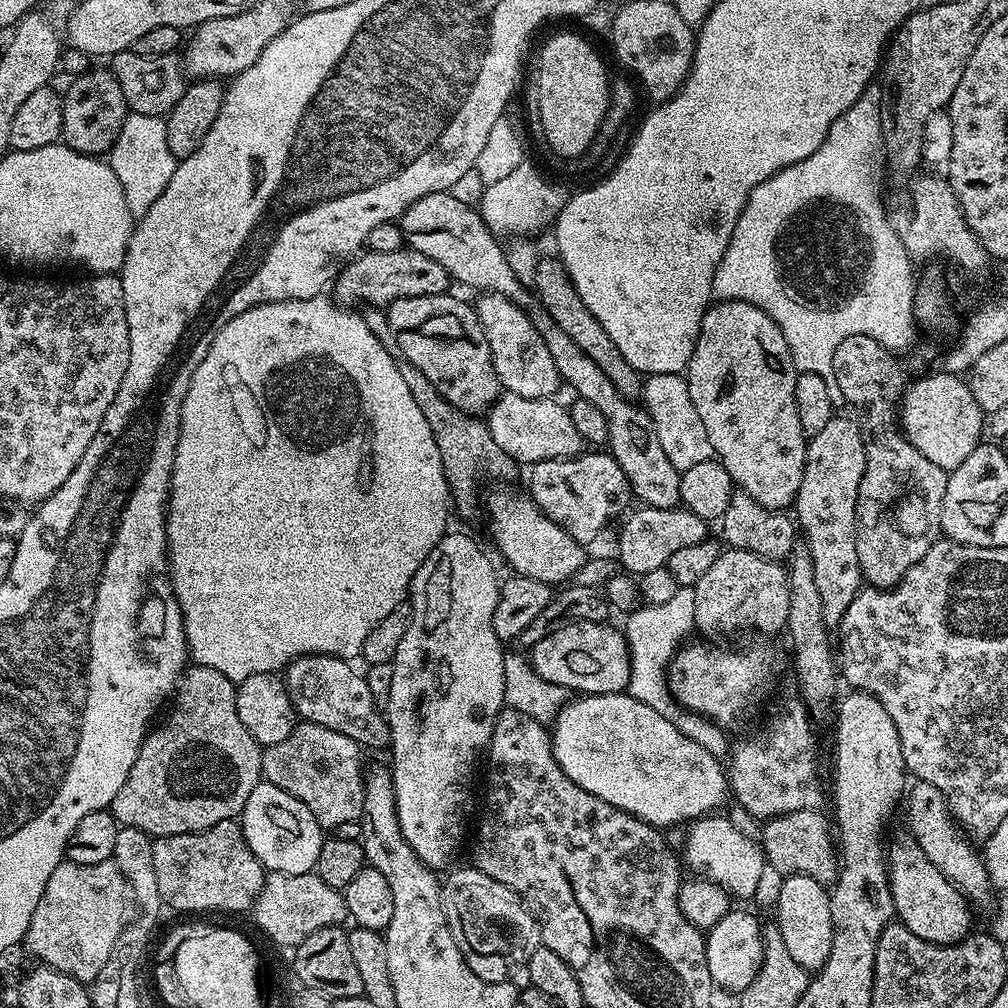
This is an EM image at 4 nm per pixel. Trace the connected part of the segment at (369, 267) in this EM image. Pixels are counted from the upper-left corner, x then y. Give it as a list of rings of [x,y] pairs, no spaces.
[[[410,247],[390,250],[386,254],[364,250],[341,267],[334,281],[334,300],[341,306],[356,306],[359,300],[364,306],[387,306],[398,298],[443,296],[449,291],[448,284],[450,277],[445,268],[438,266],[434,258],[426,258],[426,254],[418,254]]]

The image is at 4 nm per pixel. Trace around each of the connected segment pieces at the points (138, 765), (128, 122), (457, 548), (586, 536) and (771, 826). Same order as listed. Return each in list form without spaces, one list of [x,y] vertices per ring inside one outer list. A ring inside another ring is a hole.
[[[196,664],[181,676],[167,712],[164,725],[153,727],[145,736],[122,790],[112,799],[110,811],[117,825],[137,828],[155,838],[205,832],[218,822],[236,820],[250,798],[250,790],[262,782],[262,748],[238,718],[236,684],[226,674]]]
[[[129,112],[124,119],[122,130],[118,134],[111,152],[107,153],[106,160],[112,165],[118,182],[122,182],[122,194],[126,194],[126,206],[130,208],[130,214],[134,218],[144,216],[146,210],[150,210],[150,206],[154,206],[154,202],[158,202],[166,182],[170,182],[178,163],[175,156],[170,154],[170,149],[166,144],[165,121],[159,116],[138,114],[137,112]]]
[[[455,530],[449,531],[426,554],[426,562],[418,566],[418,574],[414,574],[412,584],[408,588],[407,603],[412,606],[410,614],[410,626],[406,626],[406,634],[402,634],[402,643],[398,646],[398,654],[393,658],[391,665],[394,670],[394,682],[390,682],[390,698],[386,705],[386,719],[390,730],[390,753],[392,752],[392,790],[394,792],[394,802],[396,803],[396,814],[398,816],[398,826],[402,832],[402,838],[414,850],[416,857],[433,870],[447,869],[453,863],[452,855],[460,848],[460,839],[464,836],[464,811],[468,808],[468,799],[472,796],[472,763],[476,760],[476,755],[483,753],[489,742],[492,740],[492,731],[499,718],[504,702],[504,658],[506,655],[505,645],[498,638],[494,630],[494,610],[498,606],[498,594],[500,593],[500,580],[496,572],[492,569],[492,560],[471,540],[468,536],[463,536]]]
[[[584,450],[580,455],[566,460],[543,460],[531,465],[526,491],[538,507],[556,524],[561,524],[579,544],[591,545],[591,540],[600,536],[600,531],[619,514],[629,507],[630,489],[626,474],[622,474],[622,466],[607,451]]]
[[[814,808],[794,810],[790,814],[776,816],[763,825],[764,859],[771,871],[773,868],[784,876],[805,876],[814,878],[814,882],[825,886],[835,885],[842,860],[838,855],[837,845],[834,843],[833,829],[832,832],[828,829],[822,813],[823,811]]]

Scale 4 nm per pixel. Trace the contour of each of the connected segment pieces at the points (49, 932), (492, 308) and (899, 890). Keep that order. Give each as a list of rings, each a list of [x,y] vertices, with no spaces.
[[[65,859],[64,863],[54,870],[54,874],[50,874],[50,882],[46,882],[42,898],[38,898],[34,918],[30,918],[28,932],[22,941],[23,947],[28,947],[29,954],[36,959],[33,961],[70,974],[86,986],[91,985],[92,981],[98,978],[102,966],[106,966],[118,938],[129,923],[128,904],[130,908],[130,886],[124,881],[124,875],[118,870],[118,866],[111,860],[94,866],[82,866]]]
[[[486,292],[479,298],[481,300],[474,304],[476,316],[486,334],[490,358],[500,379],[501,389],[535,400],[555,397],[556,391],[562,387],[558,366],[554,366],[554,358],[550,358],[550,350],[546,350],[546,342],[542,342],[538,330],[532,324],[531,315],[497,292]]]
[[[904,830],[896,841],[889,843],[886,848],[886,863],[888,865],[888,881],[896,907],[895,919],[906,925],[918,938],[935,944],[959,944],[965,936],[973,931],[973,905],[959,888],[955,888],[922,854],[918,842],[911,832]]]

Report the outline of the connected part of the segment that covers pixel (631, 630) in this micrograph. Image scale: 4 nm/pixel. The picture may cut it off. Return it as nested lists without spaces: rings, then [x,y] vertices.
[[[677,587],[673,597],[667,602],[658,604],[647,604],[640,606],[629,613],[626,617],[626,626],[623,625],[622,631],[627,638],[629,652],[631,654],[631,670],[630,682],[626,689],[628,695],[643,702],[652,710],[656,710],[658,714],[675,723],[682,734],[686,734],[694,742],[698,742],[700,746],[705,746],[717,758],[723,757],[729,751],[730,744],[727,744],[723,734],[725,732],[715,721],[707,720],[700,716],[699,713],[683,712],[680,706],[673,699],[667,684],[667,668],[669,662],[675,656],[675,653],[681,644],[688,638],[689,633],[692,634],[695,629],[694,624],[695,597],[694,587]]]

